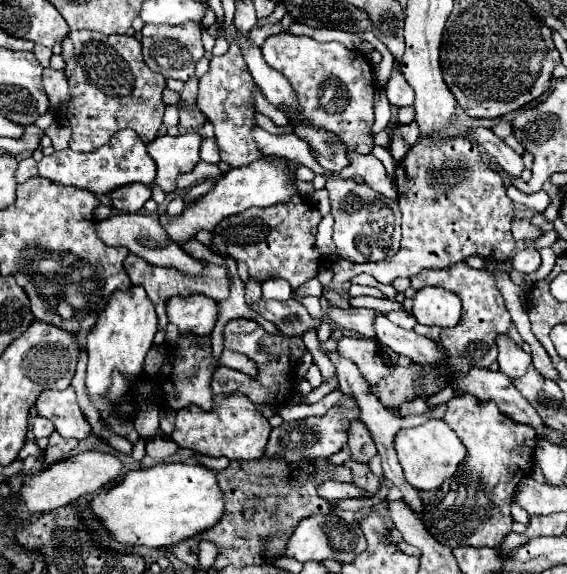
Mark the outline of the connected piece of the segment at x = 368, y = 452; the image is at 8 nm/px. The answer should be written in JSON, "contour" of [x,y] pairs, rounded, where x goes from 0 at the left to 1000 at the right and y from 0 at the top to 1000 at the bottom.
{"contour":[[[626,732],[626,739],[619,739],[616,777],[619,777],[619,794],[633,805],[651,805],[665,791],[661,770],[658,770],[647,742],[637,739],[633,732]]]}

